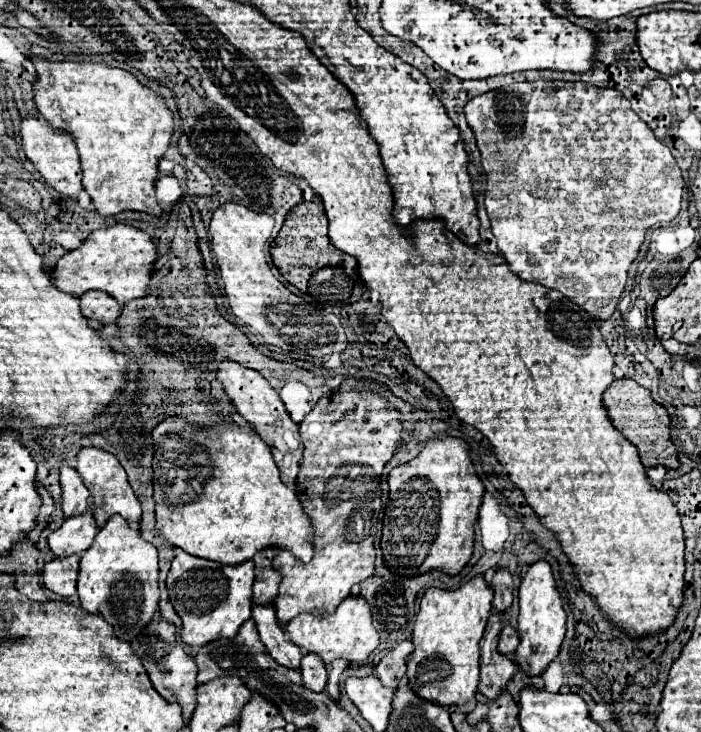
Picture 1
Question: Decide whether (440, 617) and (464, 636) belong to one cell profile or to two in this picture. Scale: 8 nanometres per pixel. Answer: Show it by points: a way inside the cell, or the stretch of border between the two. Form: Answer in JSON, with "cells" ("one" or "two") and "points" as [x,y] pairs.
{"cells":"one","points":[[453,625]]}

